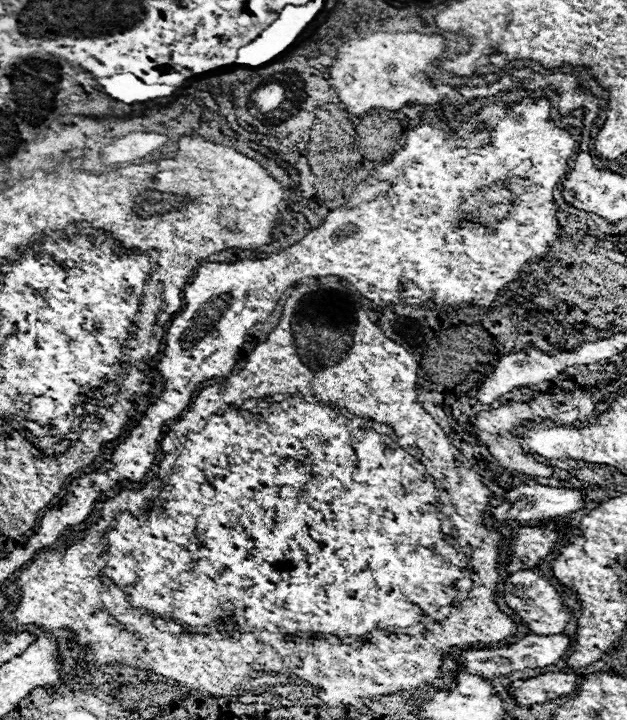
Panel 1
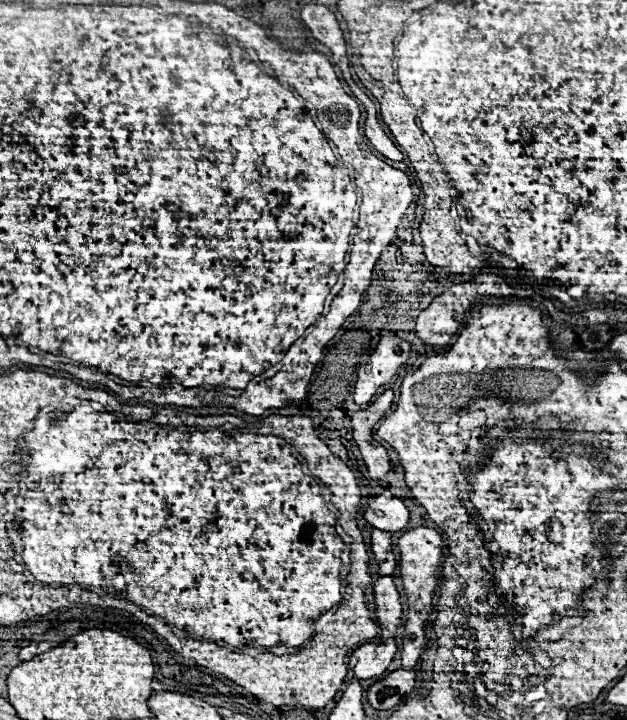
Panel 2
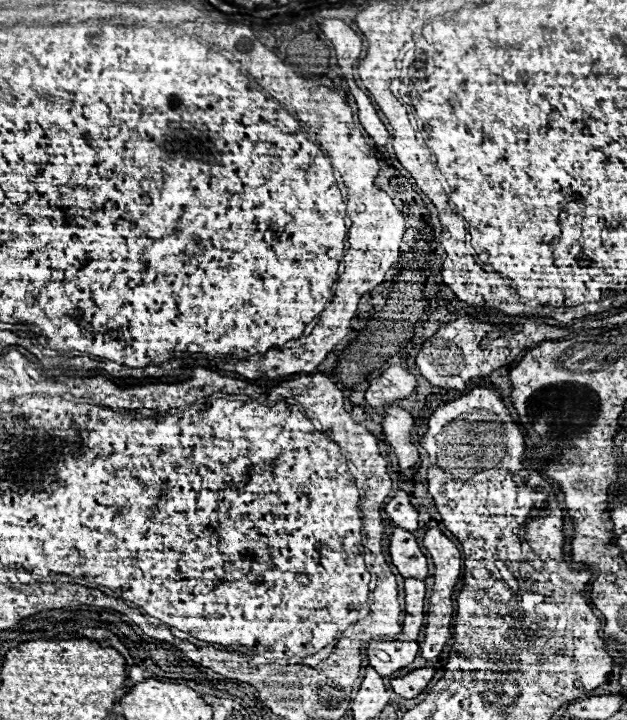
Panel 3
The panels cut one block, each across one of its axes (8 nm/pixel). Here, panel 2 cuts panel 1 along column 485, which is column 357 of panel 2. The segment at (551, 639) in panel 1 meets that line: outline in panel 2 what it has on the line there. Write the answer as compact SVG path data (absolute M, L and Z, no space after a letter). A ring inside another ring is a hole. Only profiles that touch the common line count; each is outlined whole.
M388 640L384 644L362 644L360 648L356 648L350 656L350 668L354 670L356 678L366 680L366 678L374 678L380 676L388 670L390 662L394 660L398 646L394 640Z

